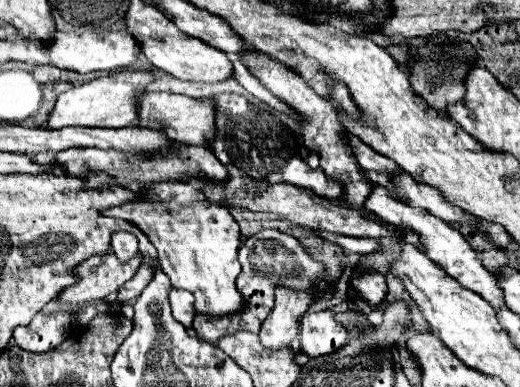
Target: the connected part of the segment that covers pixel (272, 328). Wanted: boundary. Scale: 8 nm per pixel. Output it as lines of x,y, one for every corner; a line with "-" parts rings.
277,287
273,313
263,321
259,337
269,349
291,345
299,335
299,315
307,313
315,301
315,293
303,289

